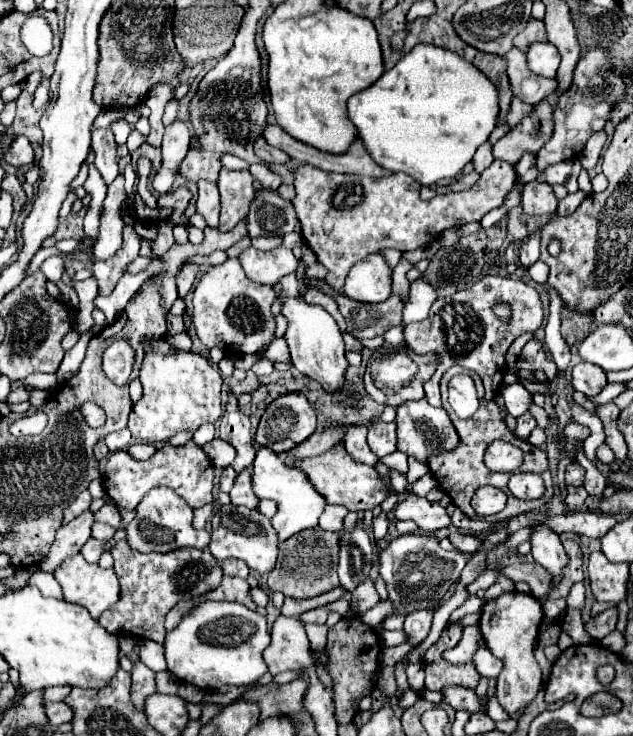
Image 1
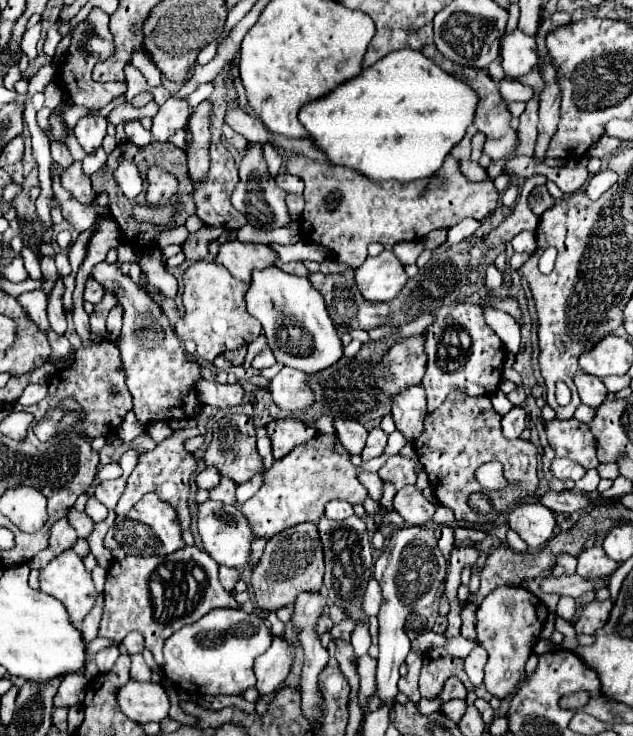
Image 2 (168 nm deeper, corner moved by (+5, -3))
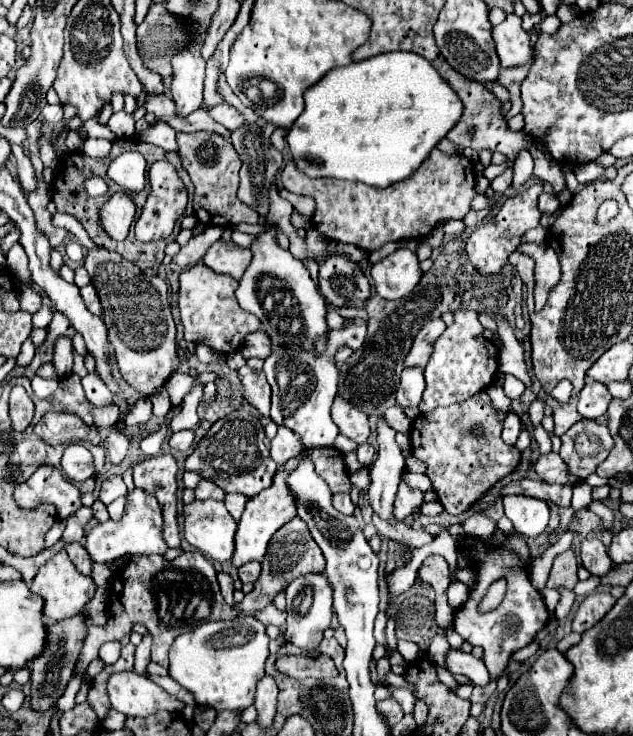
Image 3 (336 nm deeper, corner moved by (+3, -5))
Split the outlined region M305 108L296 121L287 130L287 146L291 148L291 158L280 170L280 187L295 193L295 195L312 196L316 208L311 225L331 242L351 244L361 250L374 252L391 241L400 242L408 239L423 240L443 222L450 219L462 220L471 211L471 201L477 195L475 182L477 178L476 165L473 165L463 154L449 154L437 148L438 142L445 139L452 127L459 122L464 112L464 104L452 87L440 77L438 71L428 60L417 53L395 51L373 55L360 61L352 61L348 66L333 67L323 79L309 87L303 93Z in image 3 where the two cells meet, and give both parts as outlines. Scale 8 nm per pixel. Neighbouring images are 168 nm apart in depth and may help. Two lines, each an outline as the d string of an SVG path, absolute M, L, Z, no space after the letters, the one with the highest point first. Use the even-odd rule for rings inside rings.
M404 51L381 53L360 61L353 60L348 66L333 67L331 71L324 75L323 79L320 79L318 83L312 85L303 93L303 99L305 101L304 111L291 125L291 128L287 130L285 138L287 146L291 148L291 158L296 165L296 169L312 179L332 178L345 180L345 182L362 182L365 185L380 188L392 186L393 183L411 178L411 175L415 174L420 164L428 157L428 154L431 154L431 151L437 148L438 142L445 139L446 135L451 132L452 127L456 126L464 112L464 104L462 104L460 97L440 77L432 64L417 53Z
M435 148L420 164L411 178L393 183L385 188L372 187L362 182L345 182L345 180L321 178L312 179L296 169L293 160L286 163L280 170L280 187L295 193L295 195L312 196L316 208L311 225L331 242L351 244L361 250L374 252L391 241L400 242L408 239L423 240L443 222L450 219L462 220L471 211L471 201L477 195L475 182L477 178L476 165L473 165L463 154L449 154L440 148Z

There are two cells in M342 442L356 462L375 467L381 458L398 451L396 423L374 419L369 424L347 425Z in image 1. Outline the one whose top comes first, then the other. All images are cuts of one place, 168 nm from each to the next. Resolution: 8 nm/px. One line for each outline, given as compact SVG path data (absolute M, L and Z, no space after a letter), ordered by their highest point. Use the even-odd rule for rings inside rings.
M374 419L368 427L369 448L380 459L392 452L398 451L398 435L396 434L395 422L384 422Z
M350 424L347 431L344 431L342 439L343 446L356 462L362 462L374 466L380 460L369 448L368 443L369 424Z

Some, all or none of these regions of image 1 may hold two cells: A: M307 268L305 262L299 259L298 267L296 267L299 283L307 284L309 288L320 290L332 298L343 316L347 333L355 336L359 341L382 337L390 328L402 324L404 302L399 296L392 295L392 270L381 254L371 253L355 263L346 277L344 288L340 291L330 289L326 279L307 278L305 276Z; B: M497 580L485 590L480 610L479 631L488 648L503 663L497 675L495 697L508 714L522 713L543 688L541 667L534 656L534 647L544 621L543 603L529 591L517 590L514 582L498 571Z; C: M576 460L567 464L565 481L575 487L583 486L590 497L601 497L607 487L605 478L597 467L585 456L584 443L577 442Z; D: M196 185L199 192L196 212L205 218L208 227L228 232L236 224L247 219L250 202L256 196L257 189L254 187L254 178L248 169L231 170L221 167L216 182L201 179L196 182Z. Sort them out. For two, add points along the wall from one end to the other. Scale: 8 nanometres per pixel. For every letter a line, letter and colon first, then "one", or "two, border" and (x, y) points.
A: two, border (341, 289), (349, 297), (364, 302), (380, 302), (388, 295), (391, 295)
B: two, border (516, 590), (505, 591), (493, 599), (484, 601)
C: two, border (575, 461), (584, 470), (582, 485)
D: two, border (217, 181), (216, 184), (219, 192), (218, 228)

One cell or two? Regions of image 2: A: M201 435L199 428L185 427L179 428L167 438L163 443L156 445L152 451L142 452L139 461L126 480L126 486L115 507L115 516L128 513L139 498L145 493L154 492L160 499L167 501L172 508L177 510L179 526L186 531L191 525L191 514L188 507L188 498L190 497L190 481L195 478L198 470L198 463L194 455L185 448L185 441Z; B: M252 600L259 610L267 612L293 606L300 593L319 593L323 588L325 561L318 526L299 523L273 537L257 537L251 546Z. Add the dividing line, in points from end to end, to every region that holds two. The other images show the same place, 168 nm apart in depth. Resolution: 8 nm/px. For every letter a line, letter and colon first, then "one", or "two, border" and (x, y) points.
A: one
B: two, border (271, 538), (263, 548), (259, 561), (252, 567)

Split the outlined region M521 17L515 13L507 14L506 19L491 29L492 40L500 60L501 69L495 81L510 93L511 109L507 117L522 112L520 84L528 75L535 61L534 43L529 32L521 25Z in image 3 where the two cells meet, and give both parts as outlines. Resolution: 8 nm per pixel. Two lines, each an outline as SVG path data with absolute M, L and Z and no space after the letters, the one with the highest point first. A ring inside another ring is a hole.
M512 12L507 14L502 23L491 29L501 67L525 66L534 52L531 35L522 28L521 23L521 17Z
M535 52L532 53L530 60L526 62L525 66L516 66L504 68L501 67L498 77L495 81L503 85L508 93L510 93L511 109L507 117L511 118L522 112L523 101L521 98L520 84L528 75L530 67L534 64Z

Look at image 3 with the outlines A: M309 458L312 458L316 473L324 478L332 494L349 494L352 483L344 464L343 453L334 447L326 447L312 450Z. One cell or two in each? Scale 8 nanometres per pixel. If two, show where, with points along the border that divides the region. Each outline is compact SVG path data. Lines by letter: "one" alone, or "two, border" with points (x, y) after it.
A: one

